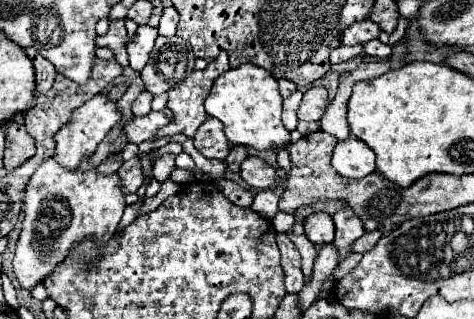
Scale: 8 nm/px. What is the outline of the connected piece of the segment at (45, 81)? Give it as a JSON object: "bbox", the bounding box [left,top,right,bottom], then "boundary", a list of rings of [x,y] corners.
{"bbox":[26,47,56,95],"boundary":[[[28,47],[28,49],[26,49],[26,55],[32,59],[34,69],[36,69],[36,93],[38,93],[38,95],[40,95],[40,93],[46,93],[46,91],[52,87],[54,77],[56,77],[54,65],[52,65],[48,59],[44,59],[34,47]]]}

